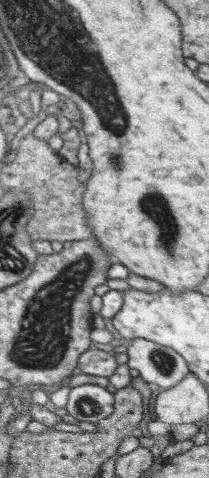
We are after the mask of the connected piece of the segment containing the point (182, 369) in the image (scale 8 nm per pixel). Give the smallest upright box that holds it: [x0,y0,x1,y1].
[123,338,190,389]

